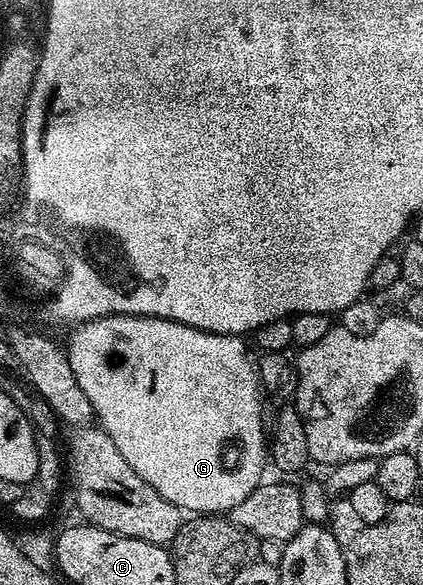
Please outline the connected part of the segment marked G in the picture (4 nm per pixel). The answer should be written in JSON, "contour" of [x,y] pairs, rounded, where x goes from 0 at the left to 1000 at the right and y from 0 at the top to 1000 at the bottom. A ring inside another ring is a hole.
{"contour":[[[246,540],[203,547],[165,568],[173,569],[163,574],[163,588],[158,586],[158,607],[168,634],[177,639],[177,653],[187,653],[196,674],[206,674],[206,687],[215,687],[227,723],[258,744],[262,756],[272,756],[272,764],[281,768],[281,776],[291,776],[300,797],[310,797],[310,803],[319,803],[319,810],[338,817],[338,824],[376,838],[376,844],[385,844],[395,858],[447,879],[537,879],[619,826],[617,805],[626,793],[631,800],[631,738],[629,733],[626,738],[617,733],[622,670],[612,662],[600,617],[589,617],[589,609],[579,603],[582,583],[572,576],[482,568],[433,550],[364,540]]]}

